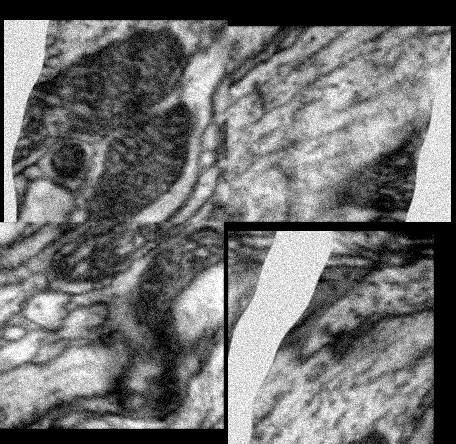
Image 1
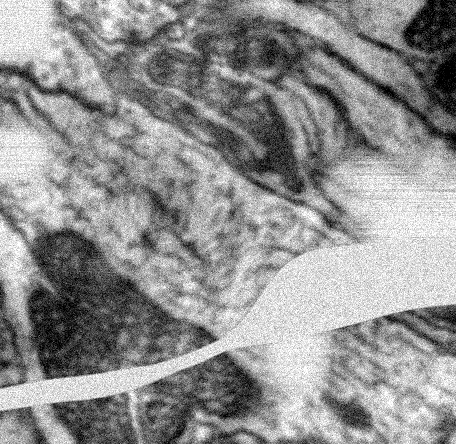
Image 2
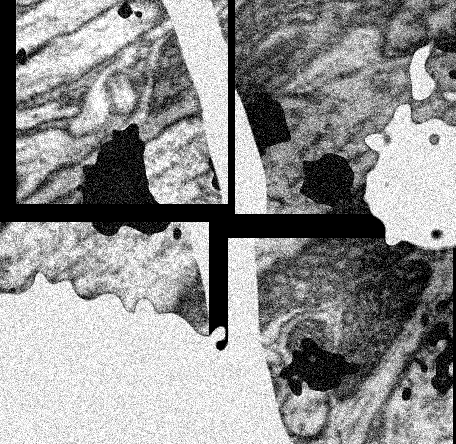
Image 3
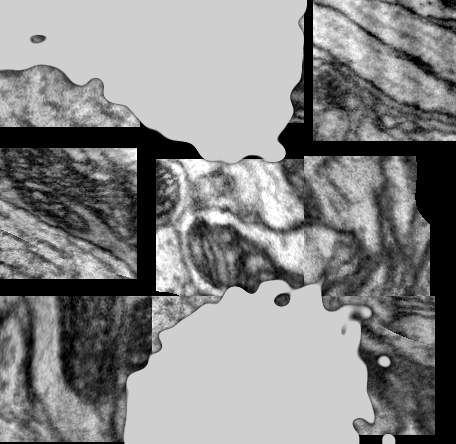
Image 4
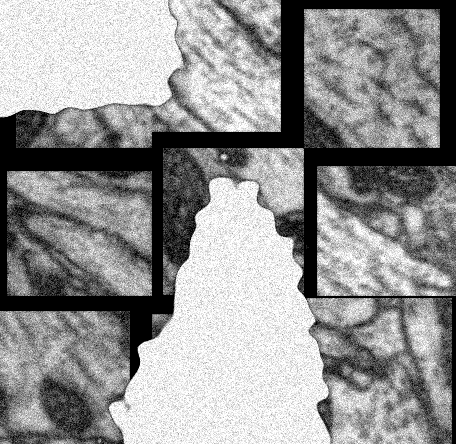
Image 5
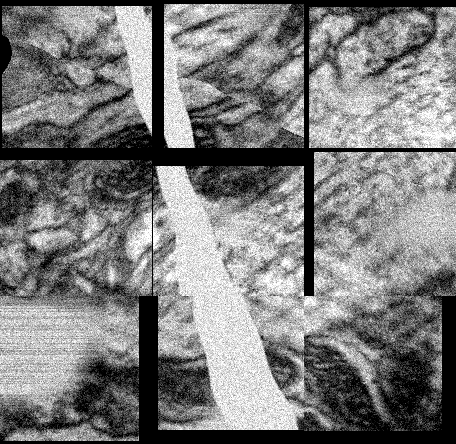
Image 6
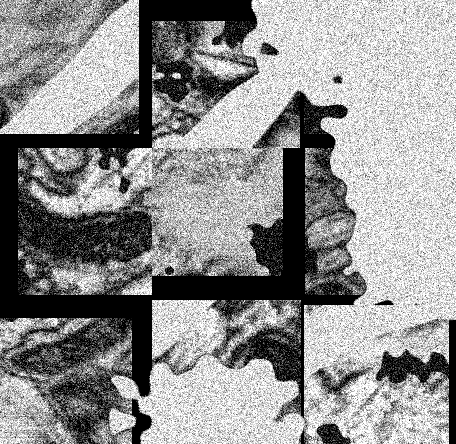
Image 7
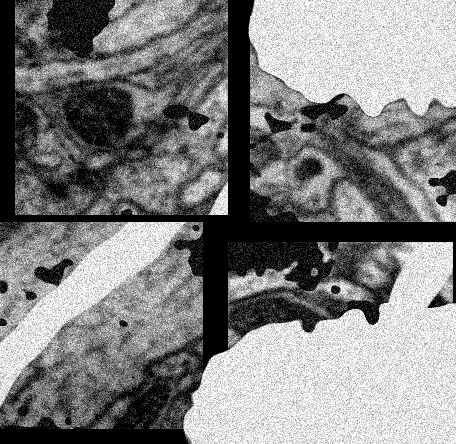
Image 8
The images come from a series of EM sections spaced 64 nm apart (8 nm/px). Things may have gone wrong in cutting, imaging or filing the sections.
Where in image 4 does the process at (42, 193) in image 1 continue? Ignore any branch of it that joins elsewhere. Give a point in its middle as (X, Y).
(162, 267)

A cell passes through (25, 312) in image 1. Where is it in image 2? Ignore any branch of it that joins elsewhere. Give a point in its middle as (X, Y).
(331, 126)

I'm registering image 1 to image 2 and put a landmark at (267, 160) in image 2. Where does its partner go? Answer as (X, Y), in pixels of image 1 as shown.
(148, 374)

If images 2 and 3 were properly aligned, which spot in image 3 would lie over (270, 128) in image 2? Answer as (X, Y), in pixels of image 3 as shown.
(172, 72)

